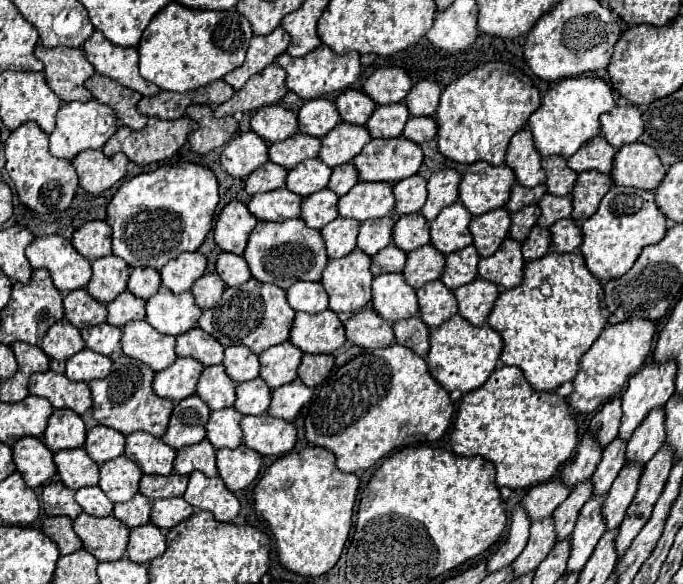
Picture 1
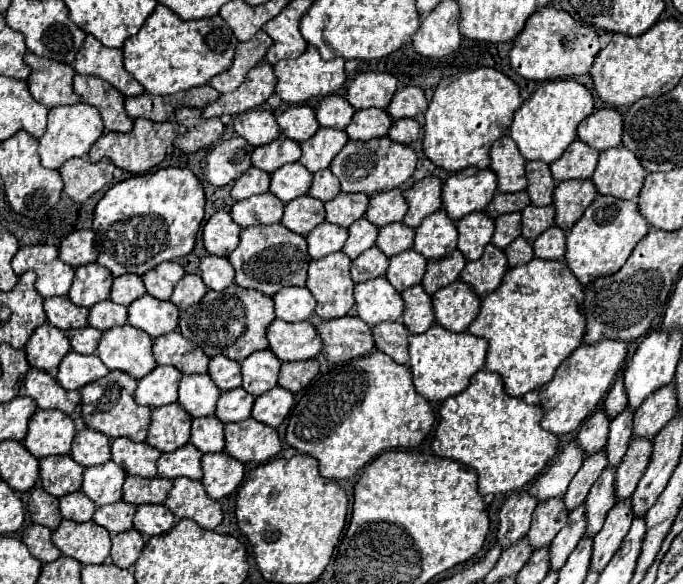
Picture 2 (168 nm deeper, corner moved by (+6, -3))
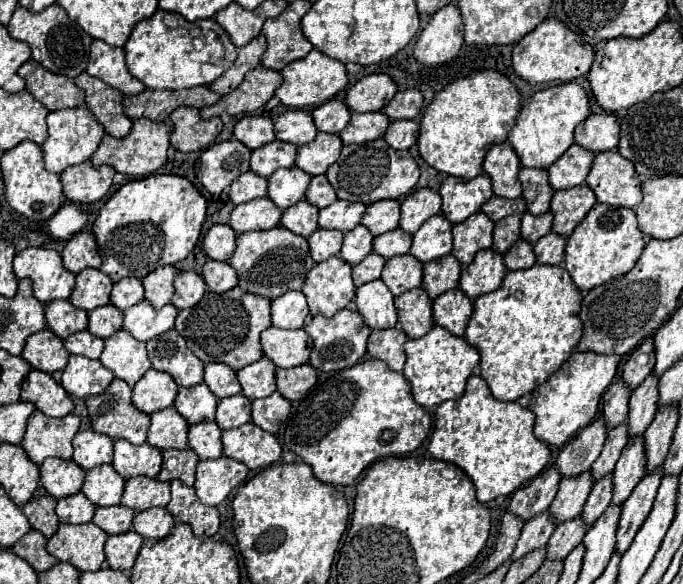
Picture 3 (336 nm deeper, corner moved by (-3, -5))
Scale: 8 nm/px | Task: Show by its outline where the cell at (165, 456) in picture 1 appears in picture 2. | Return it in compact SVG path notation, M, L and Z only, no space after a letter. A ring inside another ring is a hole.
M130 438L112 440L112 460L130 476L154 478L158 458L160 452L146 442L132 442Z

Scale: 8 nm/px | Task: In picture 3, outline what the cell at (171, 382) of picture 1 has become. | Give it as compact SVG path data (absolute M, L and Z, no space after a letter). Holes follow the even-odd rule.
M149 370L133 386L133 404L145 414L153 414L161 408L173 406L177 390L179 390L179 386L175 384L175 380L169 372Z

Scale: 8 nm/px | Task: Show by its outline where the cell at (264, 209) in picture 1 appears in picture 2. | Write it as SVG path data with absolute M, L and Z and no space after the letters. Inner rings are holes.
M270 192L240 200L230 210L232 220L242 228L280 222L282 214L284 214L284 204Z

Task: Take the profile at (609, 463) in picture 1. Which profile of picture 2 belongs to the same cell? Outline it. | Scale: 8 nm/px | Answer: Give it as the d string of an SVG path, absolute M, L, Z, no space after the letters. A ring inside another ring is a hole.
M630 406L626 410L622 410L622 414L618 414L612 422L610 422L610 436L608 436L608 444L606 444L606 454L608 454L608 466L618 466L622 462L622 456L628 450L630 444L630 426L632 426L632 410Z

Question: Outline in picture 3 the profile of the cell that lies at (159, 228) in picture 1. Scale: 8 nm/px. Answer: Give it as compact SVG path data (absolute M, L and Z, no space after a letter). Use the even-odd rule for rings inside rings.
M155 174L143 180L131 180L105 202L93 224L99 254L103 256L101 270L113 282L119 282L133 274L145 278L163 264L177 264L173 260L185 260L195 248L205 218L207 200L187 178Z

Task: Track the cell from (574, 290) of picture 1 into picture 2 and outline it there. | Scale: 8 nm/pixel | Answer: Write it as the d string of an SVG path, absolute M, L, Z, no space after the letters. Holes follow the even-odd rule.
M534 258L530 264L508 268L502 284L486 294L480 300L480 312L476 320L468 326L472 336L488 340L488 356L486 370L502 376L502 384L506 394L524 396L530 390L536 390L550 382L556 368L582 344L586 318L580 314L580 306L584 302L582 284L570 274L564 260L540 260Z

